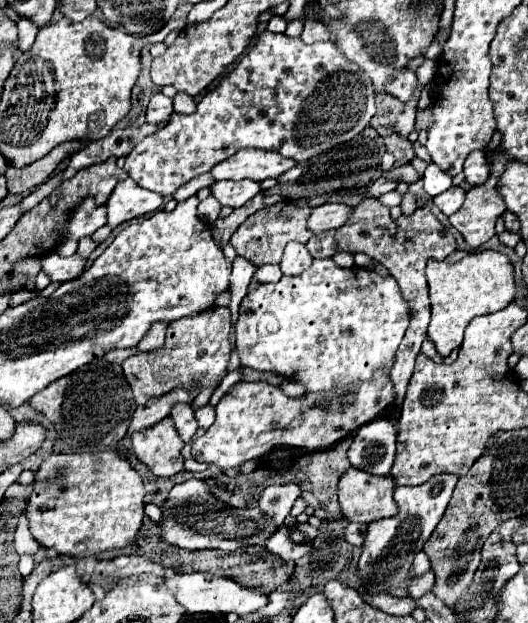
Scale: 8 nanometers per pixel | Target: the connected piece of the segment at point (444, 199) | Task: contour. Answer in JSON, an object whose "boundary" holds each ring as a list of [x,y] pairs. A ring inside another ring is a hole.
{"boundary":[[[450,187],[450,189],[446,189],[444,193],[440,193],[440,195],[436,195],[434,197],[434,205],[444,213],[444,215],[452,215],[452,213],[456,213],[458,209],[460,209],[460,205],[464,203],[464,195],[466,195],[466,191],[462,189],[462,187]]]}

